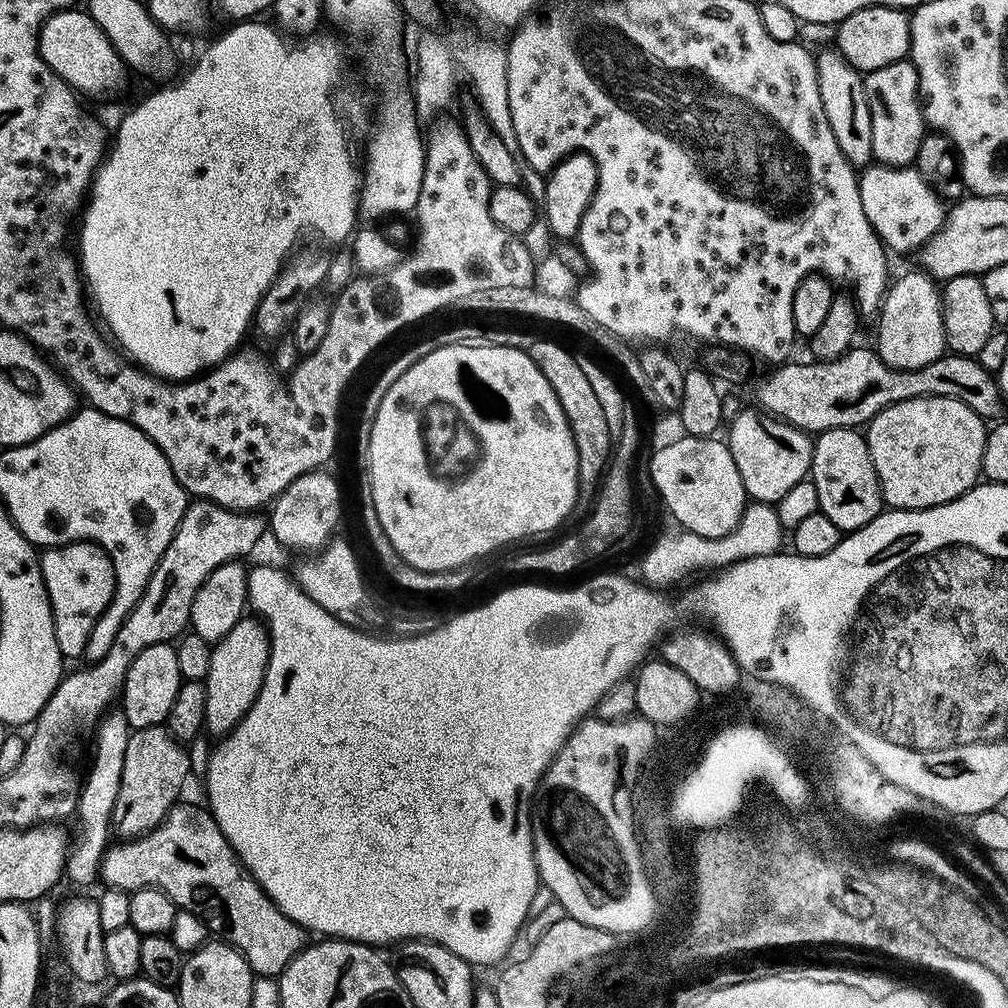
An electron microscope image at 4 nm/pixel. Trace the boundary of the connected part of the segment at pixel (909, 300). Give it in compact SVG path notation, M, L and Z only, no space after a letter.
M915 270L891 281L884 293L878 321L880 329L876 332L874 351L891 368L918 370L930 366L937 358L945 355L946 334L944 333L944 302L937 281L927 272Z

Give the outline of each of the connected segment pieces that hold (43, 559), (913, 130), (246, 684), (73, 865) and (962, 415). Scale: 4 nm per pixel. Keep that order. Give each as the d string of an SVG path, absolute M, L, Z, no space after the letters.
M91 542L52 546L45 552L48 553L40 556L42 588L48 593L48 601L52 607L52 621L58 650L65 661L71 662L71 660L81 659L84 656L86 642L90 638L90 630L94 630L98 618L106 610L106 606L116 593L116 571L111 558L105 554L104 549Z
M905 58L867 73L864 76L864 89L870 106L870 122L874 126L873 157L890 168L915 165L916 155L926 135L926 125L918 74L911 59Z
M242 618L230 634L215 641L210 670L204 684L206 690L207 731L213 737L223 738L248 715L253 702L258 698L260 687L264 684L264 675L268 669L268 657L272 655L272 646L268 638L268 629L259 619Z
M116 706L105 712L94 735L96 735L96 753L92 756L92 768L96 772L105 771L105 778L112 781L101 796L88 786L81 787L80 790L80 801L77 802L74 813L76 836L74 832L74 843L68 853L66 865L66 880L69 880L76 890L88 890L84 888L100 880L100 864L104 860L104 853L110 846L112 811L114 802L118 798L118 786L122 782L122 761L126 759L126 742L130 735L123 707Z
M927 396L910 402L898 402L882 410L866 425L866 439L874 470L880 479L883 503L892 510L933 508L957 500L981 479L982 454L984 453L985 421L970 406L954 398Z

